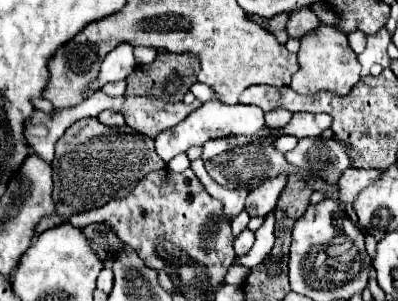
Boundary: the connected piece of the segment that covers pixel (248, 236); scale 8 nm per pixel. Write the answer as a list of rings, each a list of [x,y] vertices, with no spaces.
[[[244,230],[236,240],[234,240],[234,250],[236,250],[236,256],[244,256],[254,244],[254,232],[252,230]]]

